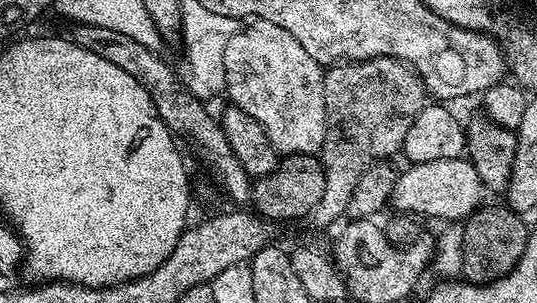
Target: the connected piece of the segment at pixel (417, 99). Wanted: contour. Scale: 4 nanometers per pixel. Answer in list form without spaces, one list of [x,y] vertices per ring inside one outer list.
[[[392,57],[332,65],[324,72],[323,86],[327,116],[321,150],[325,195],[310,211],[309,221],[315,225],[331,225],[346,214],[359,174],[366,166],[394,158],[394,153],[402,150],[405,134],[425,104],[422,79],[404,61]]]

